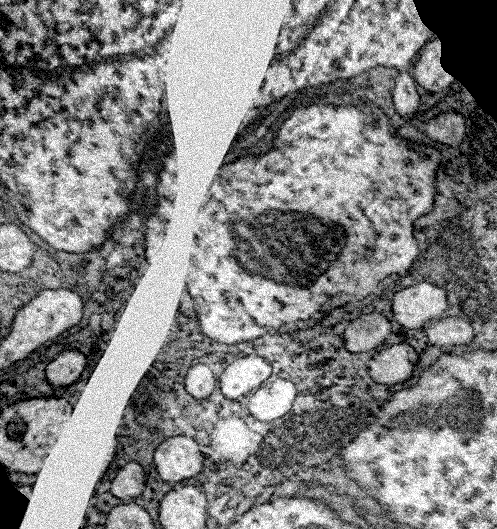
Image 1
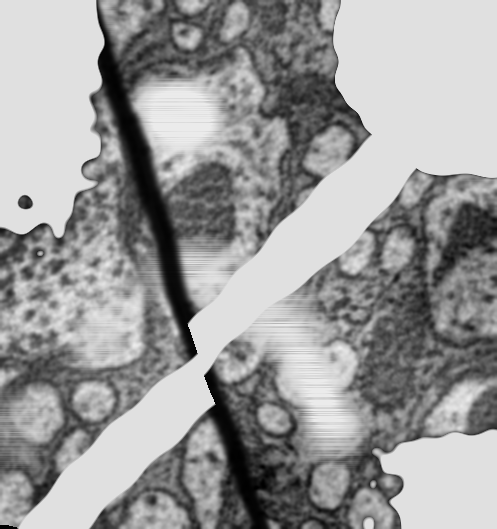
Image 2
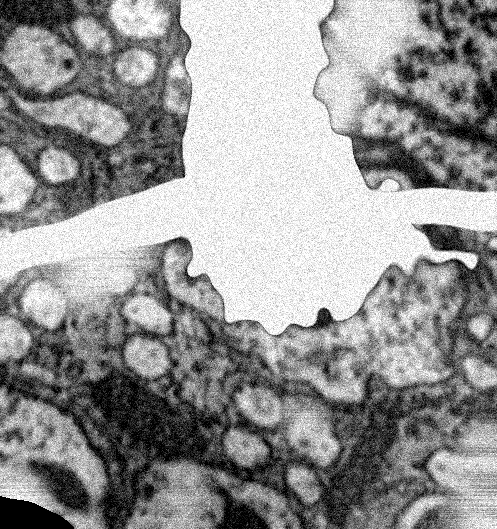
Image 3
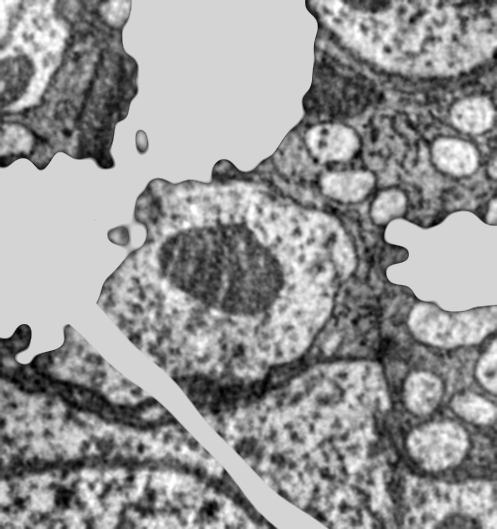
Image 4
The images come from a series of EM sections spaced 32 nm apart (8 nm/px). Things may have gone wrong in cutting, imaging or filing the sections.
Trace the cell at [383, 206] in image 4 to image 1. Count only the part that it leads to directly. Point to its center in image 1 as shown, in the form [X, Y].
[199, 382]

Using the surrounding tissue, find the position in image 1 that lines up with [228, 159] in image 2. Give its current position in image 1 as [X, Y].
[358, 234]

